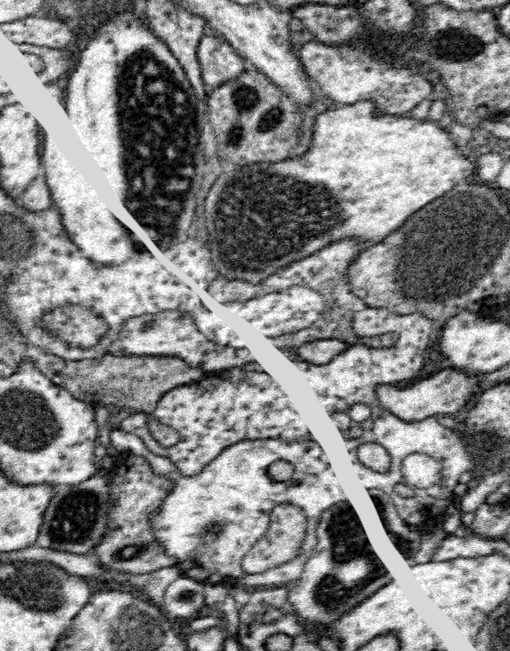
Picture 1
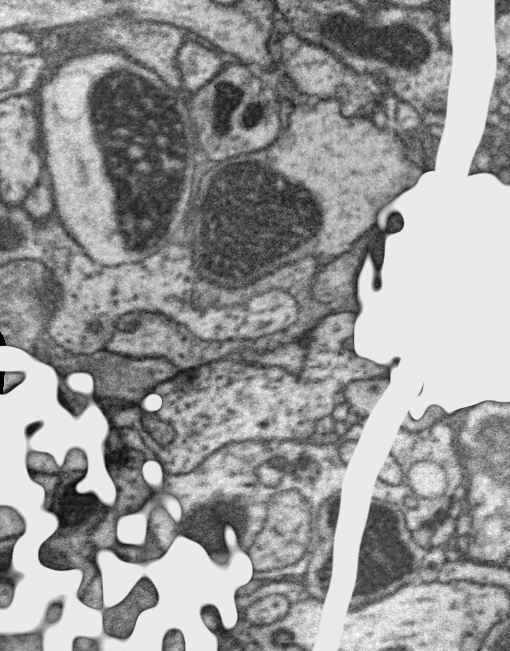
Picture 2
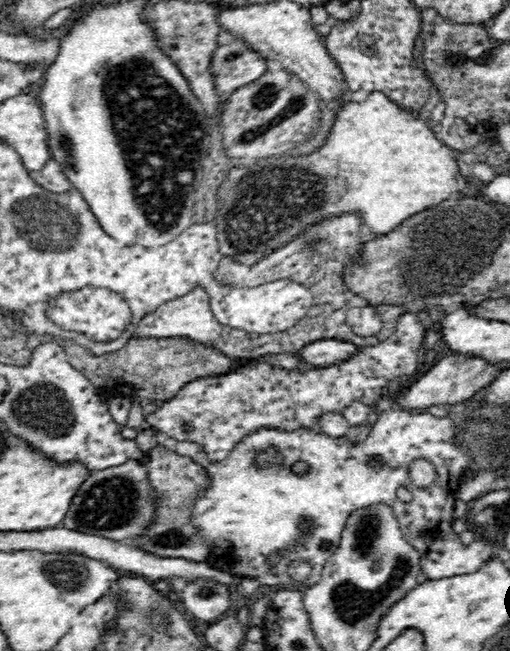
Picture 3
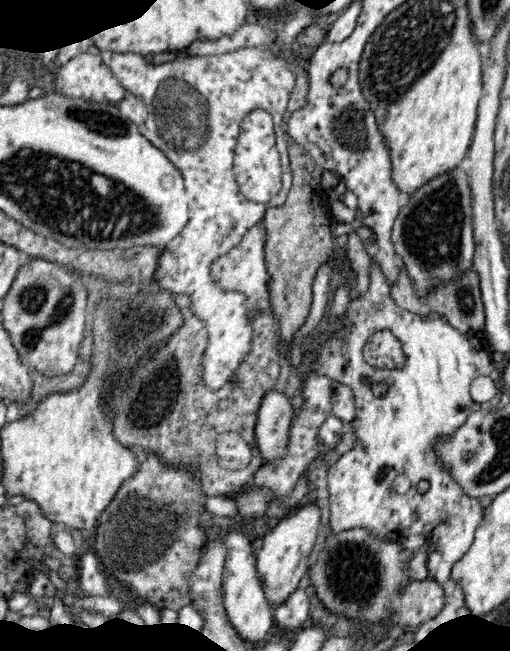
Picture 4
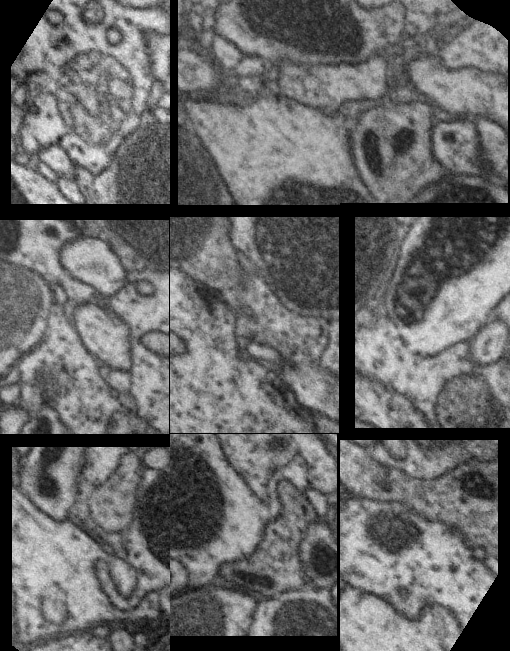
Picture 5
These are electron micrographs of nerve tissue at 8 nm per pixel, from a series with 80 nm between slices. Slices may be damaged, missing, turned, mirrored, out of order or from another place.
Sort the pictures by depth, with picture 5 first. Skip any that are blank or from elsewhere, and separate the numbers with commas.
5, 2, 1, 3, 4

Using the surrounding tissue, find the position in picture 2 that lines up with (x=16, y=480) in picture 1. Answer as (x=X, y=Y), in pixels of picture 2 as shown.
(x=37, y=463)

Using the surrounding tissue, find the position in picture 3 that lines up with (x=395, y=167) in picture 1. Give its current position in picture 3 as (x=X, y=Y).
(x=384, y=168)

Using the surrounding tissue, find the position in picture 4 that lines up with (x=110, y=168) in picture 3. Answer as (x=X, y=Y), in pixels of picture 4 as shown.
(x=119, y=159)

